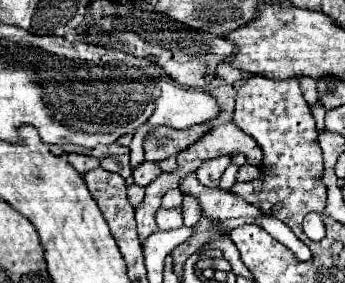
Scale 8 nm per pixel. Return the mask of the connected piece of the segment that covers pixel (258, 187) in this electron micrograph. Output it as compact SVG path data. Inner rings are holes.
M251 77L237 93L235 115L233 121L265 151L263 159L263 181L249 181L249 183L235 183L229 191L239 195L243 201L255 205L263 211L263 215L271 215L281 219L297 239L303 239L303 217L311 211L324 214L327 189L317 177L323 173L323 157L321 147L317 141L315 119L311 109L307 107L299 81L285 79L273 81L267 77Z

